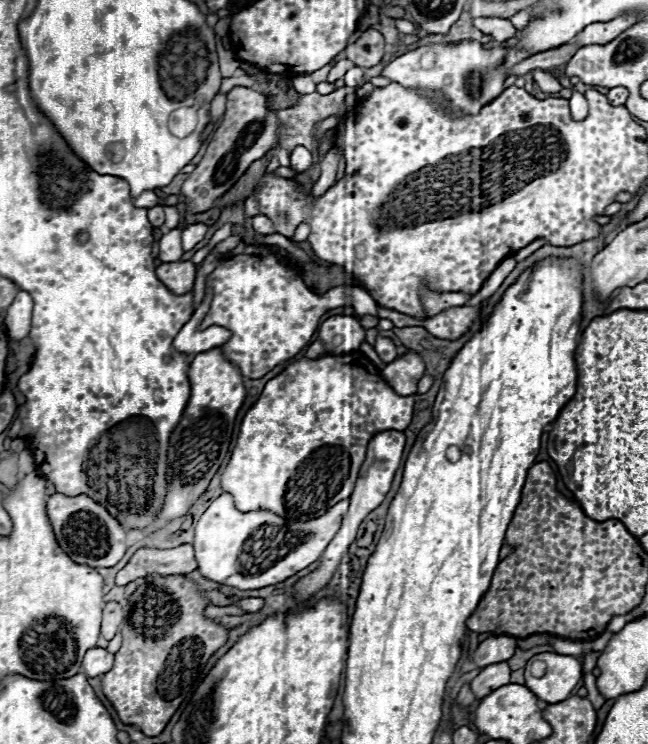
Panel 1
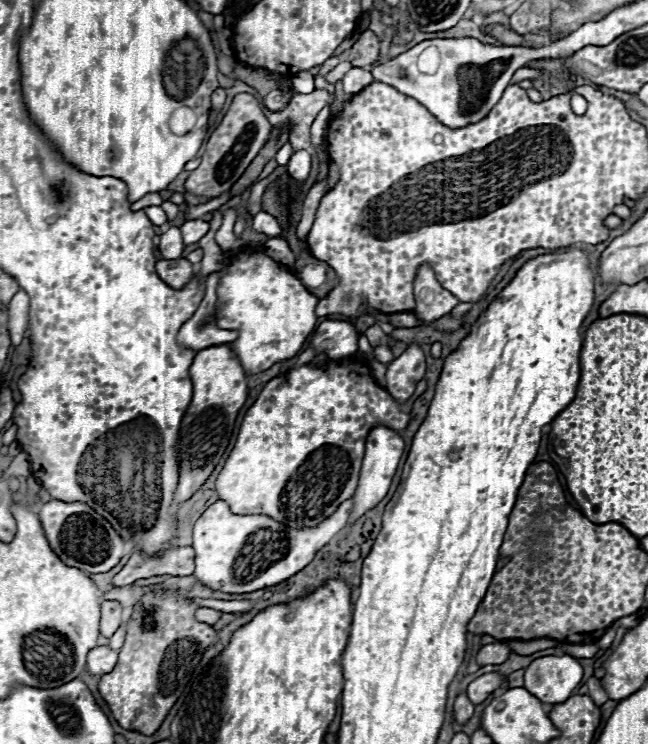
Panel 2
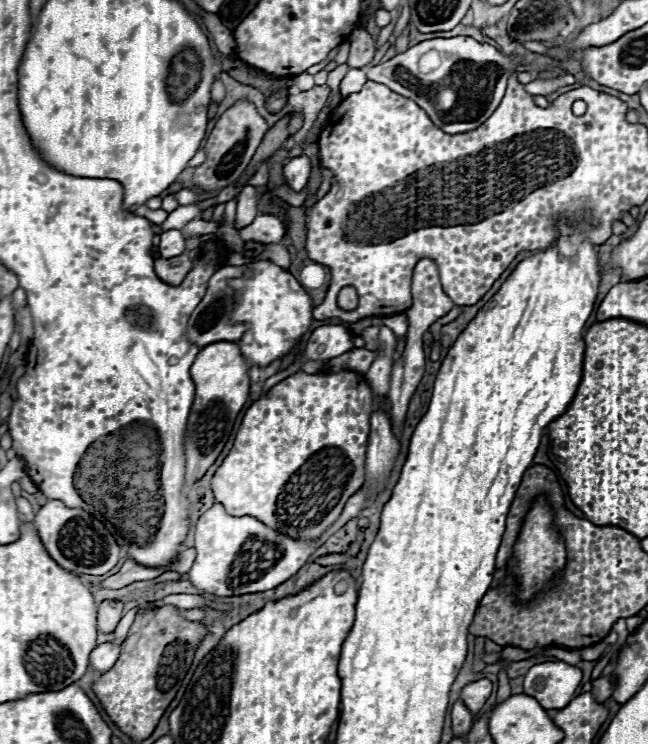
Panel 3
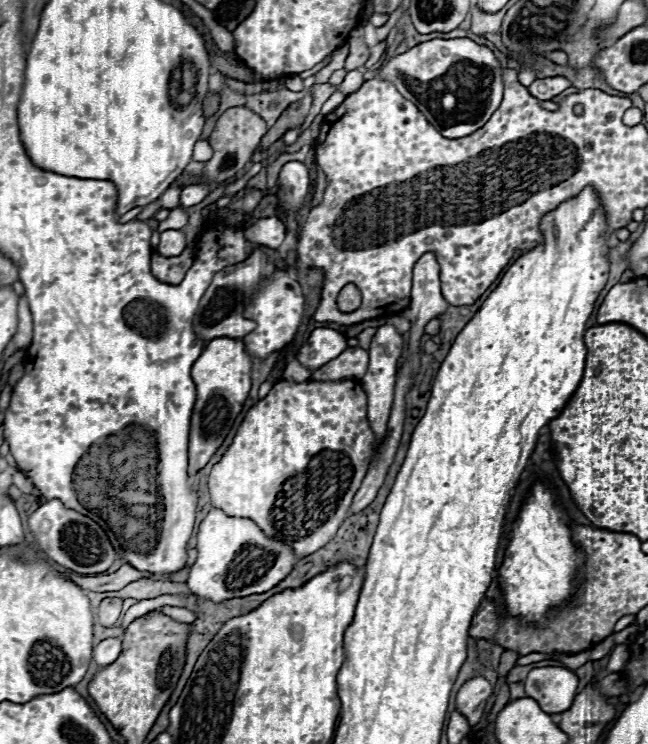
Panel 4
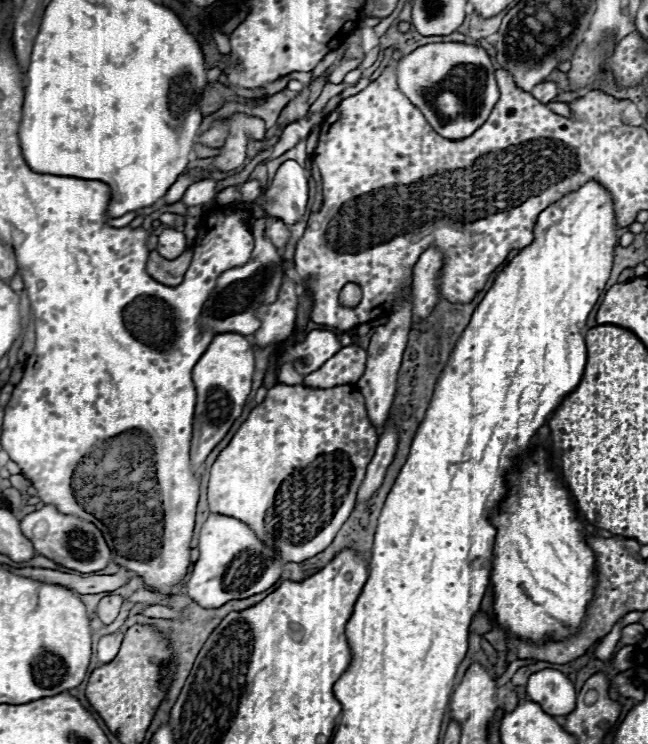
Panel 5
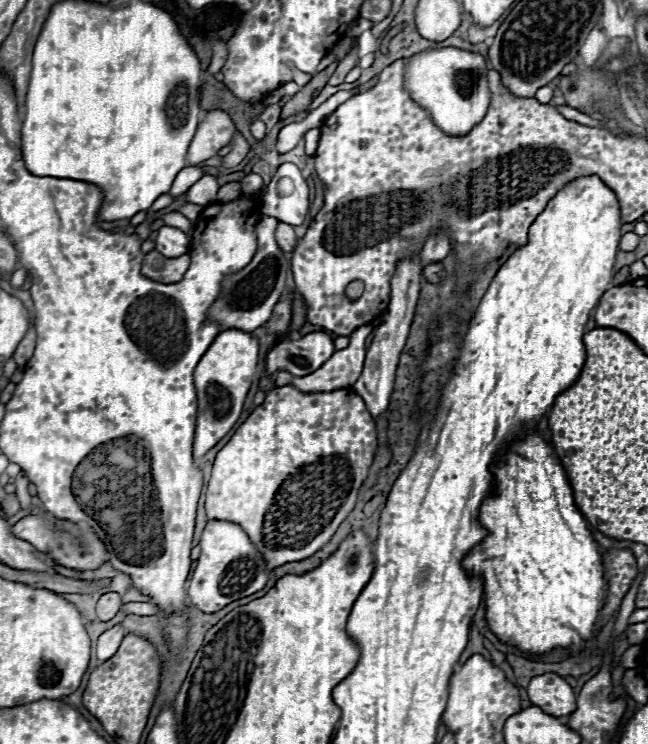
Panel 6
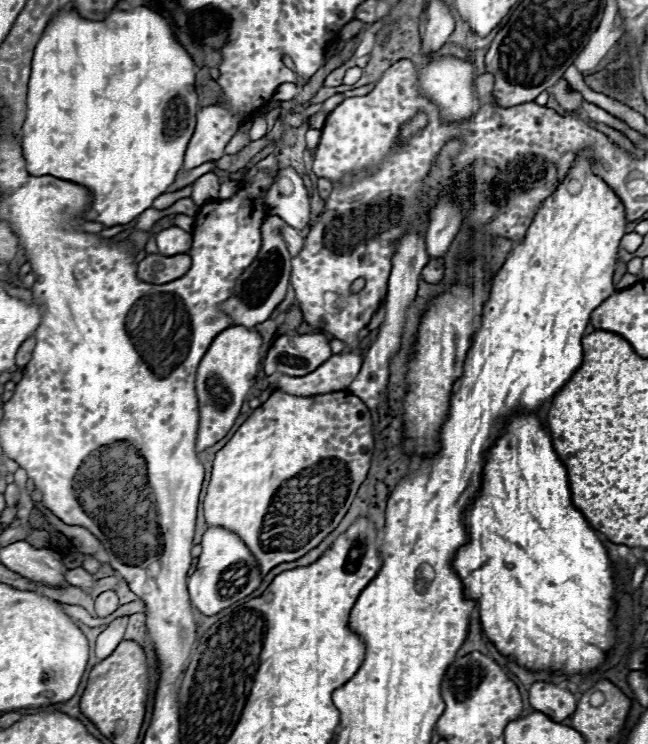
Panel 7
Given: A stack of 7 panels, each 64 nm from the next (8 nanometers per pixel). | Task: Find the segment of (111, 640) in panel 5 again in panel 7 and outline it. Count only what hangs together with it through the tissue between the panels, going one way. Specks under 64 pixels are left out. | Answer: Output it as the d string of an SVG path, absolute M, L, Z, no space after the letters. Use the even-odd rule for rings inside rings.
M120 616L110 626L106 626L106 630L98 636L98 640L96 640L96 656L100 660L110 656L114 652L114 648L124 640L126 624L128 624L128 616Z

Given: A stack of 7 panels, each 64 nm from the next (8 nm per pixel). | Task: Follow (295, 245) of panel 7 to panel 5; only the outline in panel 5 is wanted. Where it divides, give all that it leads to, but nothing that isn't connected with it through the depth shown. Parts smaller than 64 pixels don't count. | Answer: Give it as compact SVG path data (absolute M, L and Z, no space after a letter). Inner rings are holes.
M272 218L272 224L268 226L266 236L272 240L272 244L276 248L284 248L288 244L288 240L290 240L290 228L282 220Z

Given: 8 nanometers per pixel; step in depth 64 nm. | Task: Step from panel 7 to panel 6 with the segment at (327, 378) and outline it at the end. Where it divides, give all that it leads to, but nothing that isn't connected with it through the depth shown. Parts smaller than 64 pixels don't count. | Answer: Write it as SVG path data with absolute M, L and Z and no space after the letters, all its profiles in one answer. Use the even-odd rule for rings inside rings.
M360 326L352 336L350 344L344 350L334 352L316 372L308 376L292 378L290 386L294 386L300 392L330 392L352 386L364 366L364 340L372 332L372 326Z

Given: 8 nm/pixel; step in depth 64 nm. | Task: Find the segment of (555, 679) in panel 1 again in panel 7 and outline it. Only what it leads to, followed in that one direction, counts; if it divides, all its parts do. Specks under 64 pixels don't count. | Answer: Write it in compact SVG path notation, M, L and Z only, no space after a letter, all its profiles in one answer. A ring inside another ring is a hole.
M536 682L530 688L530 706L536 712L542 712L552 720L562 722L576 710L576 700L568 690L562 690L556 684Z

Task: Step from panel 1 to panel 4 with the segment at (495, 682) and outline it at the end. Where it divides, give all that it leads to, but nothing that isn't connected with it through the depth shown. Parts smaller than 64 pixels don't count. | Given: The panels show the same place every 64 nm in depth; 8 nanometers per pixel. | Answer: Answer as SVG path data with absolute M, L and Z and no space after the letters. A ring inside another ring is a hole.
M474 676L466 680L458 690L456 710L468 720L470 728L476 726L484 716L490 696L492 696L492 684L484 676Z

